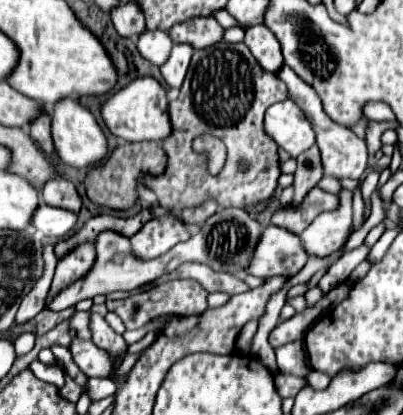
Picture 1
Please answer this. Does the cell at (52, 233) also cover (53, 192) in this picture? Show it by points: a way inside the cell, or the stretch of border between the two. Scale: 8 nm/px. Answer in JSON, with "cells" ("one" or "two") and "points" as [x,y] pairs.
{"cells":"two","points":[[41,199],[47,205],[58,208],[62,207],[64,210],[74,211],[75,213],[78,213]]}

